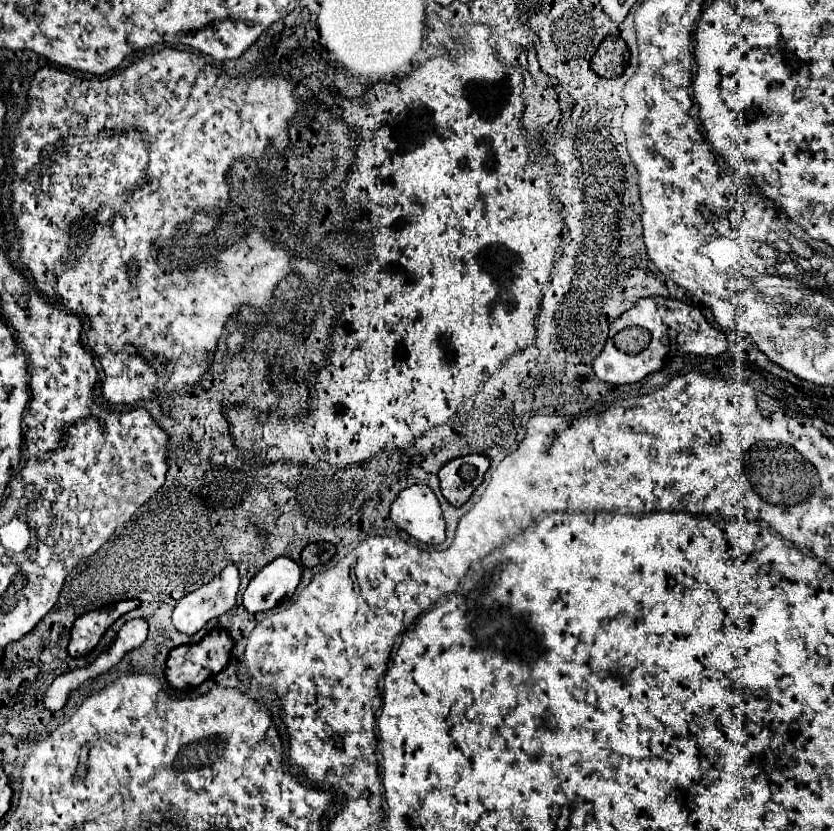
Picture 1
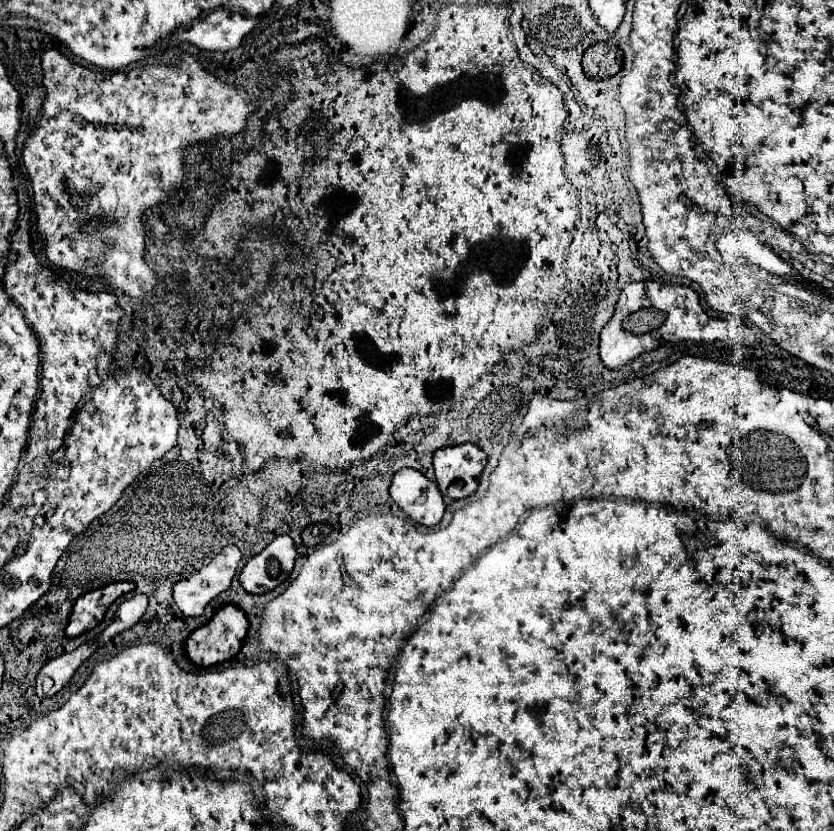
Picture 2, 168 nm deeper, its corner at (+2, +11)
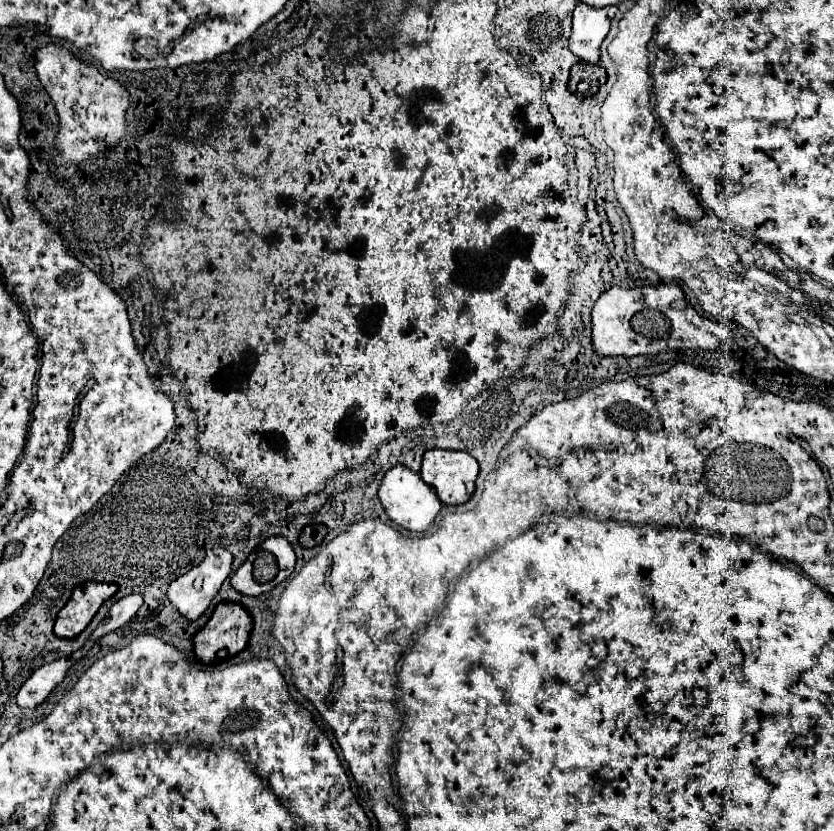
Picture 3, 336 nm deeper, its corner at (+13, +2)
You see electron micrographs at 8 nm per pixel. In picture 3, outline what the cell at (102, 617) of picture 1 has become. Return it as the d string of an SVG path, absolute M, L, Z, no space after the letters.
M96 582L96 588L76 588L66 602L66 606L58 612L54 634L58 638L74 638L78 636L94 618L98 608L118 592L116 584Z

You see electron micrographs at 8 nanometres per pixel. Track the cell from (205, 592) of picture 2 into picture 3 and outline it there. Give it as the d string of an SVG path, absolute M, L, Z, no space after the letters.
M222 546L212 548L202 564L168 586L168 600L184 618L198 618L218 594L230 572L232 554Z

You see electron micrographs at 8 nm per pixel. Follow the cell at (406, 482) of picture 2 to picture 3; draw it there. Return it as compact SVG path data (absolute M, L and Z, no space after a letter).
M400 464L394 466L392 470L388 470L386 476L382 478L378 498L380 498L388 518L392 522L396 522L398 526L412 530L412 532L426 532L434 524L434 520L442 508L442 502L434 494L434 490L428 484L424 484L424 480L416 472L412 472L406 466L400 466Z

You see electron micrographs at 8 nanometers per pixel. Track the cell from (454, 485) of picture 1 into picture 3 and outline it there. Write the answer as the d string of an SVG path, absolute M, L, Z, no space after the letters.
M428 450L420 470L422 480L436 490L442 504L458 506L474 494L478 462L468 452Z

